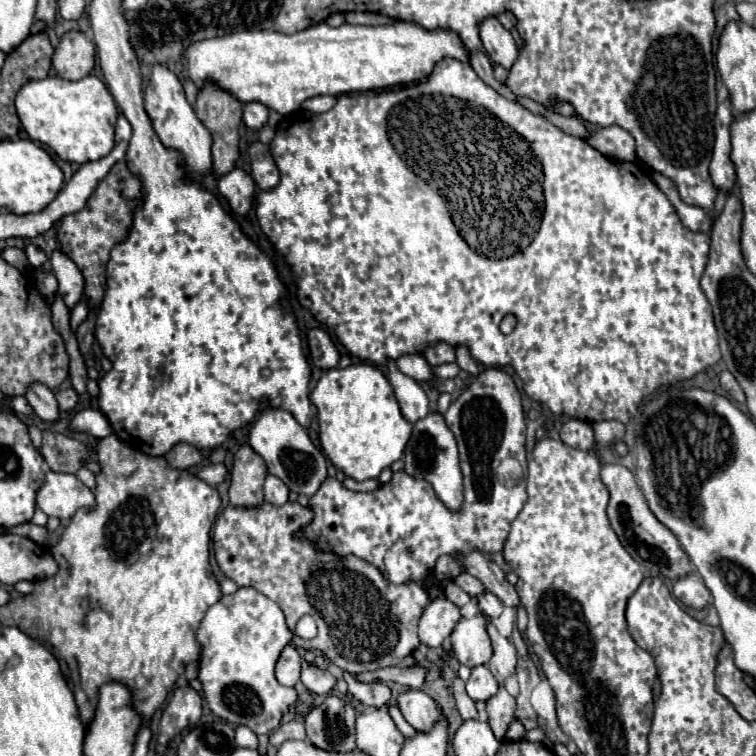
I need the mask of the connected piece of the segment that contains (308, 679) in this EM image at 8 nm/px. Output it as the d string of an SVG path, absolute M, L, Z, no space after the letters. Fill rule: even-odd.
M307 664L301 672L301 682L305 684L305 688L311 692L311 694L319 694L319 696L325 696L333 690L333 686L337 684L337 678L329 672L329 670L321 670L313 664Z

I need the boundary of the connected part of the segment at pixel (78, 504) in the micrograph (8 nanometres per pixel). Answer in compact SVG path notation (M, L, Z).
M47 472L45 484L37 492L37 508L47 516L69 520L79 508L95 506L93 492L75 476Z

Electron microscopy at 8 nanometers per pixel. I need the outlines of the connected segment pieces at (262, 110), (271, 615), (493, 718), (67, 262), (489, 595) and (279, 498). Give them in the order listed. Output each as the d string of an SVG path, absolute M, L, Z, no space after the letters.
M249 102L243 106L243 122L247 128L259 130L261 126L265 126L267 116L269 116L269 108L259 102Z
M237 588L237 592L221 596L219 602L207 610L197 630L197 642L201 646L197 678L203 684L203 698L207 700L211 712L219 718L225 718L227 722L245 724L255 734L269 734L271 730L275 730L279 726L283 712L287 712L287 708L297 700L295 690L281 686L273 674L275 662L281 650L291 642L291 638L293 632L287 628L281 608L261 592L253 588Z
M501 686L499 692L487 700L489 726L499 740L505 738L509 724L515 720L513 712L515 712L515 698Z
M55 250L51 254L51 266L53 274L59 280L61 298L69 308L73 308L83 298L83 284L85 284L83 274L75 266L75 262L69 256L65 256L61 250Z
M487 590L477 596L477 604L479 604L479 610L489 618L499 618L499 614L503 612L501 600L493 592L487 592Z
M269 474L265 480L265 502L281 506L287 502L287 496L289 496L289 488L285 486L285 482L279 480L277 476Z

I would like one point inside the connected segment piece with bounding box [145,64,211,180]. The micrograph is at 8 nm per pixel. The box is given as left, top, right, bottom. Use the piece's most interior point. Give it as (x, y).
(178, 128)

